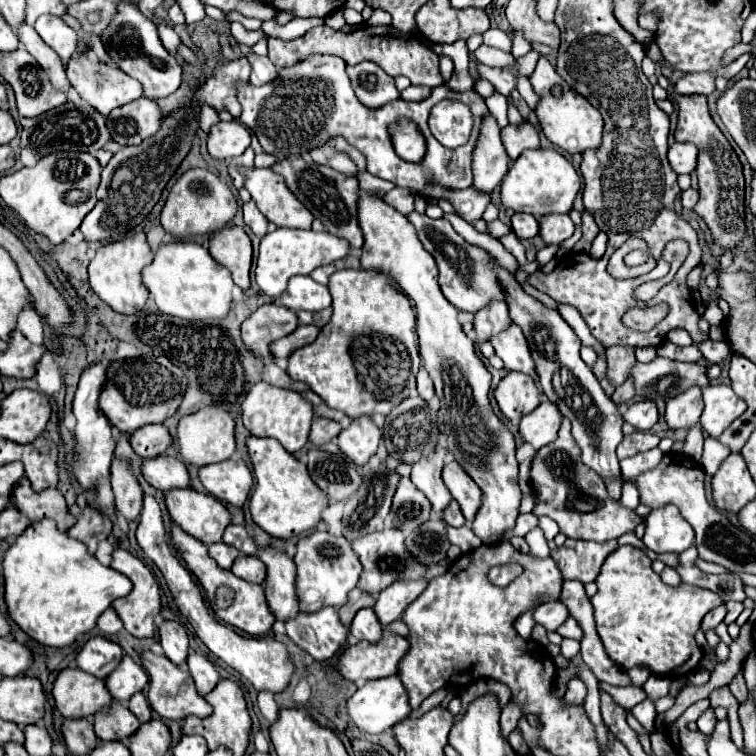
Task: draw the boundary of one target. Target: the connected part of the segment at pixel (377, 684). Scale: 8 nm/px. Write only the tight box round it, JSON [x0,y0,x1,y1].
[347,676,411,734]

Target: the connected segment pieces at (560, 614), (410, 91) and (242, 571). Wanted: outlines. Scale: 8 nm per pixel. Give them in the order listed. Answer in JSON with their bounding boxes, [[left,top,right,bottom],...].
[[533,602,569,632],[400,86,431,102],[231,554,265,584]]

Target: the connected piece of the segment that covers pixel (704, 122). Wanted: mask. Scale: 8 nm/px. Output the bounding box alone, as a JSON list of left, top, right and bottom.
[673,96,747,250]

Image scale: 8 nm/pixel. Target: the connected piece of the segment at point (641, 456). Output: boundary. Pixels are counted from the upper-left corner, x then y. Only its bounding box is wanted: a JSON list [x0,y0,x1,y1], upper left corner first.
[619,448,663,480]

